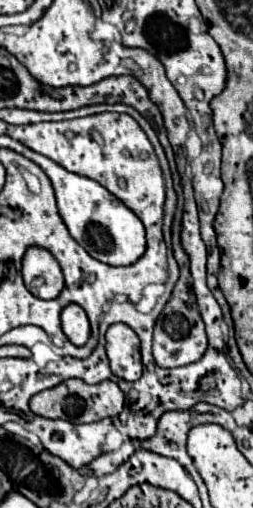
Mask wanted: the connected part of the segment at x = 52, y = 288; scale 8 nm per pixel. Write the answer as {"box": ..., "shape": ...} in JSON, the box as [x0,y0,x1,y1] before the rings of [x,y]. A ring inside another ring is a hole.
{"box":[23,246,63,300],"shape":[[[39,246],[27,248],[23,256],[23,280],[27,290],[43,300],[57,298],[63,290],[63,272],[55,256]]]}

